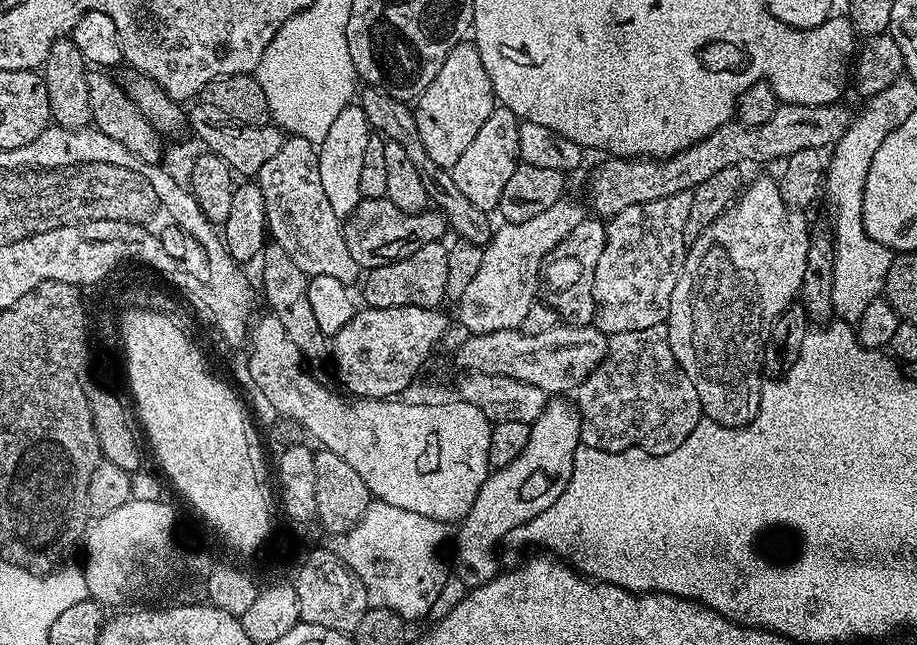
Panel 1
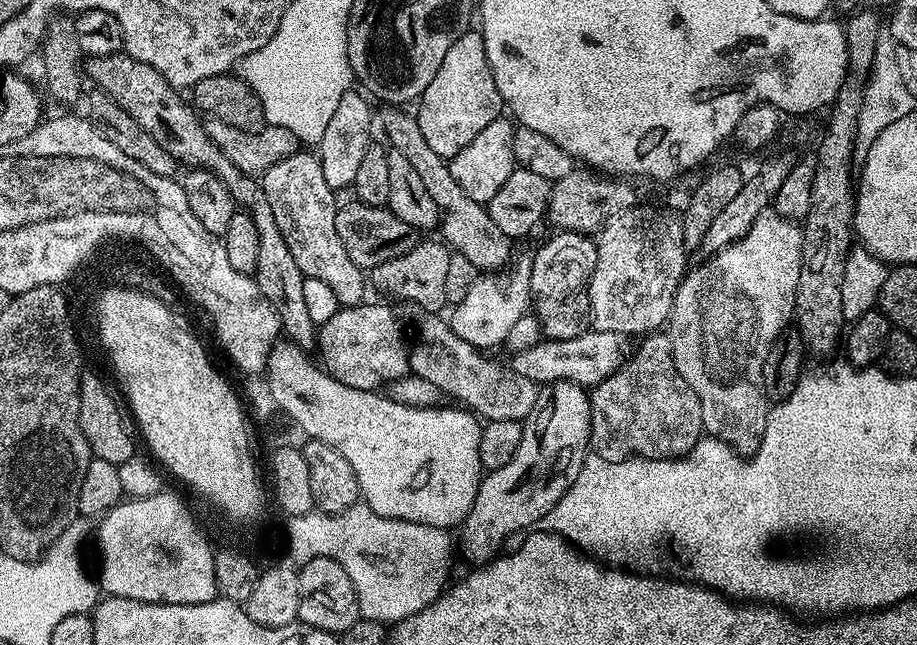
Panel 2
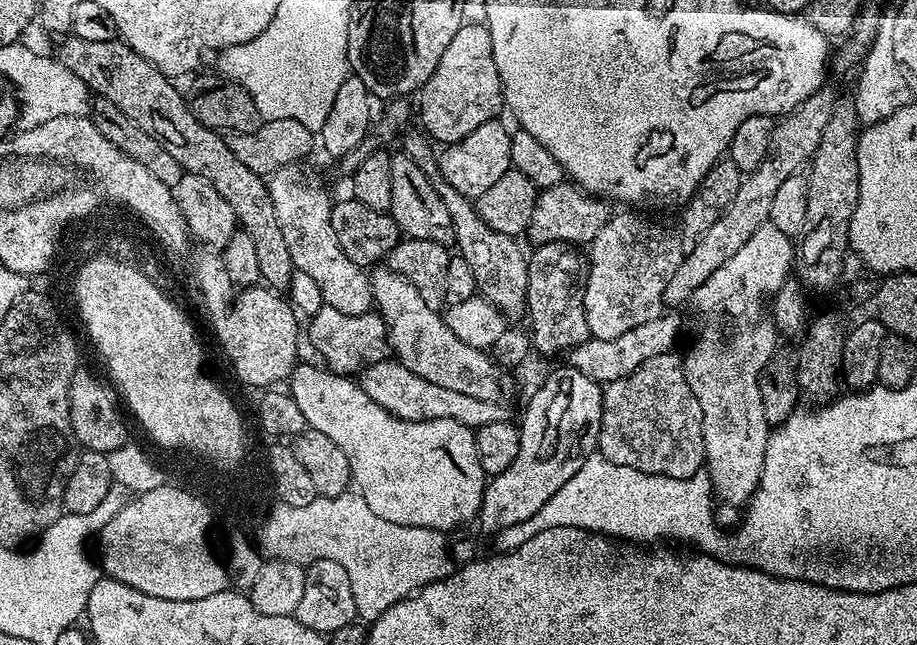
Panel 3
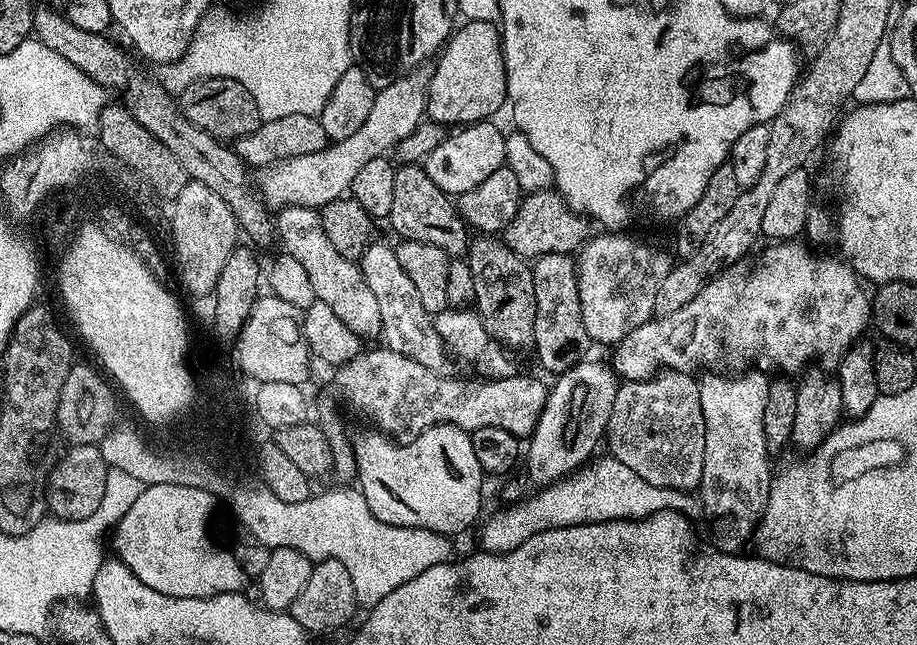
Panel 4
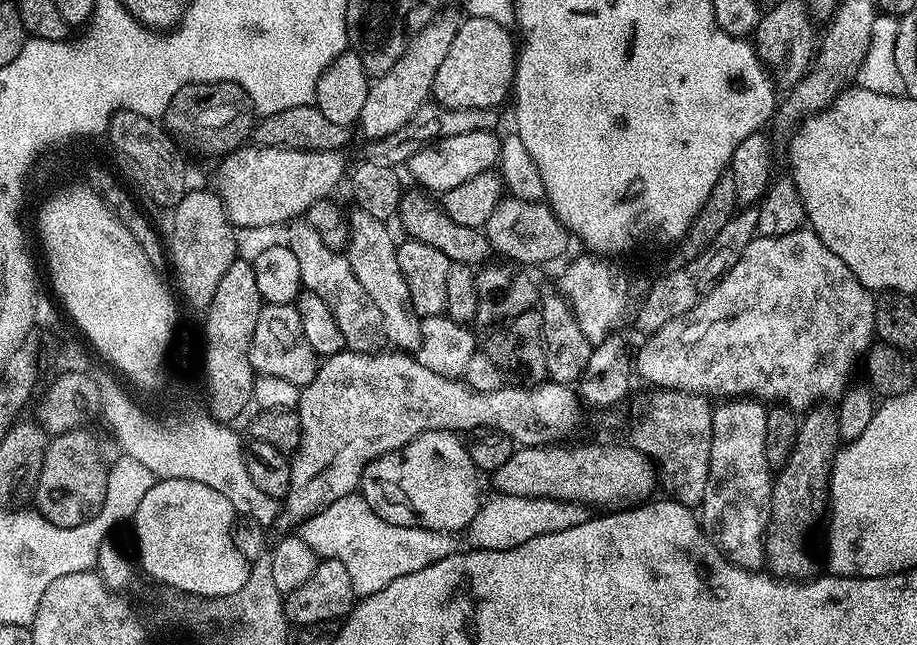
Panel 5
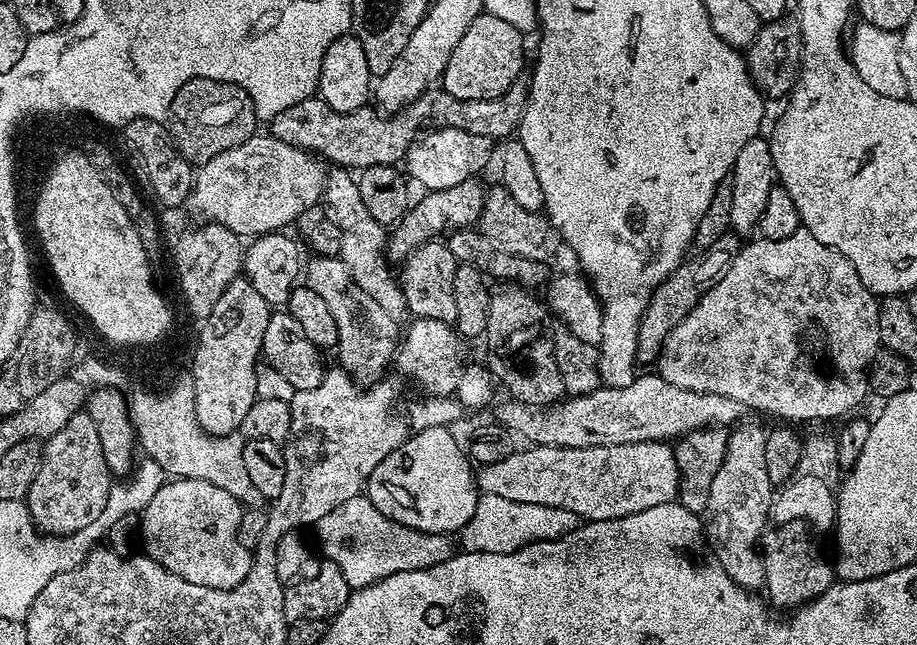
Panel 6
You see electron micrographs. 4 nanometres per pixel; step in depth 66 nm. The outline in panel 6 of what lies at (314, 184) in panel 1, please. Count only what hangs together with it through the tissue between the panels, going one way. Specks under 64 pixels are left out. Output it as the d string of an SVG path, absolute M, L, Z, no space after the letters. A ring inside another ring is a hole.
M317 256L311 257L312 261L306 264L306 287L315 290L318 295L326 301L326 307L330 309L330 315L334 318L334 323L338 326L338 342L334 349L335 355L340 355L339 367L348 372L357 385L371 386L377 381L385 379L384 372L393 363L396 355L396 345L398 343L398 321L390 318L358 282L354 282L354 277L350 275L350 270L346 270L346 262L342 262L339 256Z

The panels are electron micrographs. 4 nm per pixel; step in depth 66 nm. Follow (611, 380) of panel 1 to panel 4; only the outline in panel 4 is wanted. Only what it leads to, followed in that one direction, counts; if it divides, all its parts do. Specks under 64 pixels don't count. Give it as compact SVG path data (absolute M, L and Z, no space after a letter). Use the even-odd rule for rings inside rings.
M666 368L646 380L623 381L616 390L610 422L604 439L609 455L638 474L650 486L662 486L685 494L699 489L702 462L706 458L706 422L702 414L700 385L697 377L689 372L676 372Z

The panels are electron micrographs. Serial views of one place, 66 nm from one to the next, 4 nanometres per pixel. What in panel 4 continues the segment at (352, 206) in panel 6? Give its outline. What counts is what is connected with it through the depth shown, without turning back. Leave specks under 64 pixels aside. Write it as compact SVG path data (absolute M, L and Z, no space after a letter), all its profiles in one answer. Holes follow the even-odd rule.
M373 242L362 253L358 261L362 270L362 278L370 285L370 290L378 302L380 315L380 336L383 347L389 348L396 354L418 362L418 366L426 366L431 372L443 373L445 371L449 353L446 351L442 338L438 338L438 330L434 330L433 313L422 306L422 298L418 298L418 290L414 282L410 282L406 270L396 257L395 247L387 248L384 244Z

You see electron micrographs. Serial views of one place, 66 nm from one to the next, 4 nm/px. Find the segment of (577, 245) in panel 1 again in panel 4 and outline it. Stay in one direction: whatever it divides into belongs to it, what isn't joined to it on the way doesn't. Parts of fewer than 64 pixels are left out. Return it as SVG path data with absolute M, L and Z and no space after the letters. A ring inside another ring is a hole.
M544 254L531 261L531 265L536 303L532 348L546 371L559 374L566 366L578 364L589 355L590 341L586 322L582 322L582 306L578 298L576 261L569 254Z

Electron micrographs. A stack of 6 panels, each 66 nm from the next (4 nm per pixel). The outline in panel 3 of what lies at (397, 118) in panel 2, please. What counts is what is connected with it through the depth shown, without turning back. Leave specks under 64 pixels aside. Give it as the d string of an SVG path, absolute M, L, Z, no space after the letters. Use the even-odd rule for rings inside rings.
M423 131L408 132L404 136L403 155L410 158L430 178L434 190L446 202L446 210L450 213L450 222L454 226L455 251L466 262L470 262L470 270L474 274L476 290L484 299L489 300L494 307L509 321L516 320L528 311L528 256L520 249L520 240L515 236L501 234L498 230L490 230L486 222L478 214L475 203L469 197L458 194L446 178L440 173L440 161L433 141ZM433 148L433 149L432 149Z

